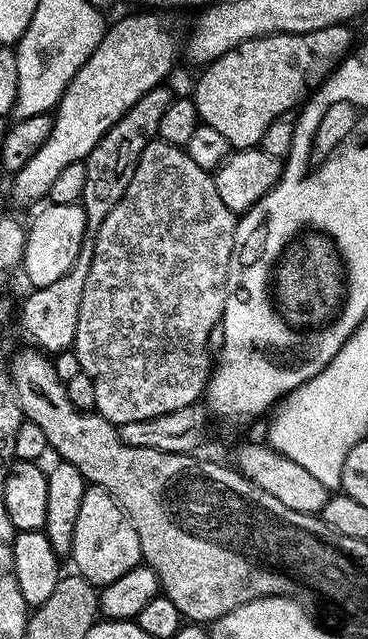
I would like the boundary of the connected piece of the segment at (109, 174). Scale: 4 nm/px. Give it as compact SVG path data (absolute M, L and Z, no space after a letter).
M167 84L155 86L89 152L86 158L85 168L85 188L81 205L87 217L87 231L81 240L81 252L77 252L77 260L73 260L73 268L61 276L61 280L53 280L53 284L40 286L32 289L31 295L21 302L21 314L17 322L23 325L23 330L32 338L36 347L42 348L48 355L54 356L70 351L75 345L75 333L77 332L77 312L81 312L81 296L85 292L85 280L89 276L89 264L93 264L93 248L95 247L95 237L105 224L105 216L113 212L117 200L125 196L125 188L129 188L129 180L133 180L135 165L139 162L141 152L150 142L156 141L161 116L165 116L165 108L169 108L173 91Z

